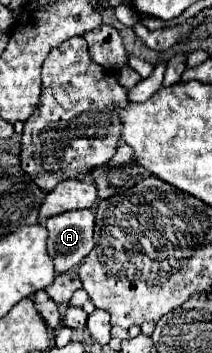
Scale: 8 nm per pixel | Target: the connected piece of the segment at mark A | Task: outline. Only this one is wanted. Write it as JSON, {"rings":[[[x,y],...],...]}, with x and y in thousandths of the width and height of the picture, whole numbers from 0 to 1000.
{"rings":[[[316,598],[307,609],[269,609],[193,626],[231,654],[231,722],[259,734],[259,768],[297,773],[335,756],[373,751],[401,722],[439,705],[439,643],[448,643],[448,598]]]}

